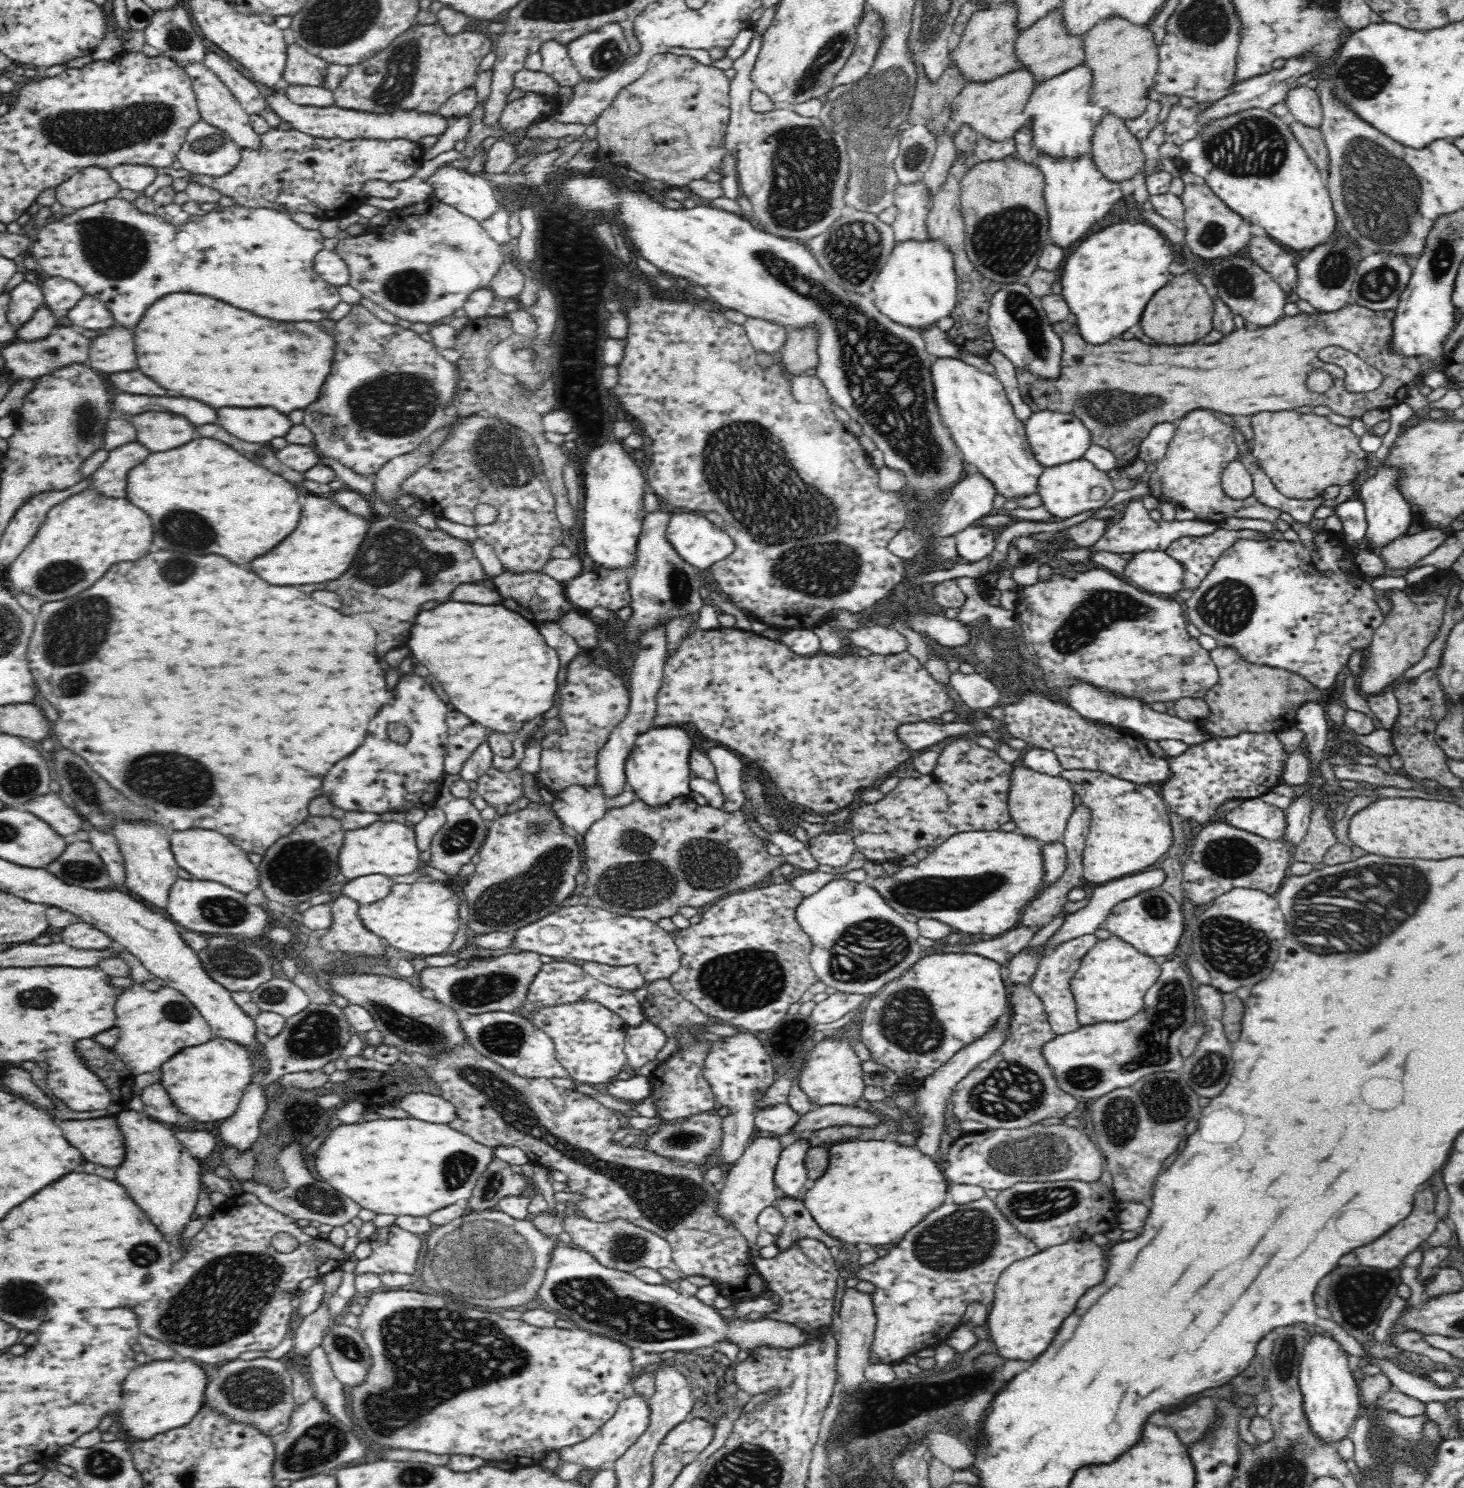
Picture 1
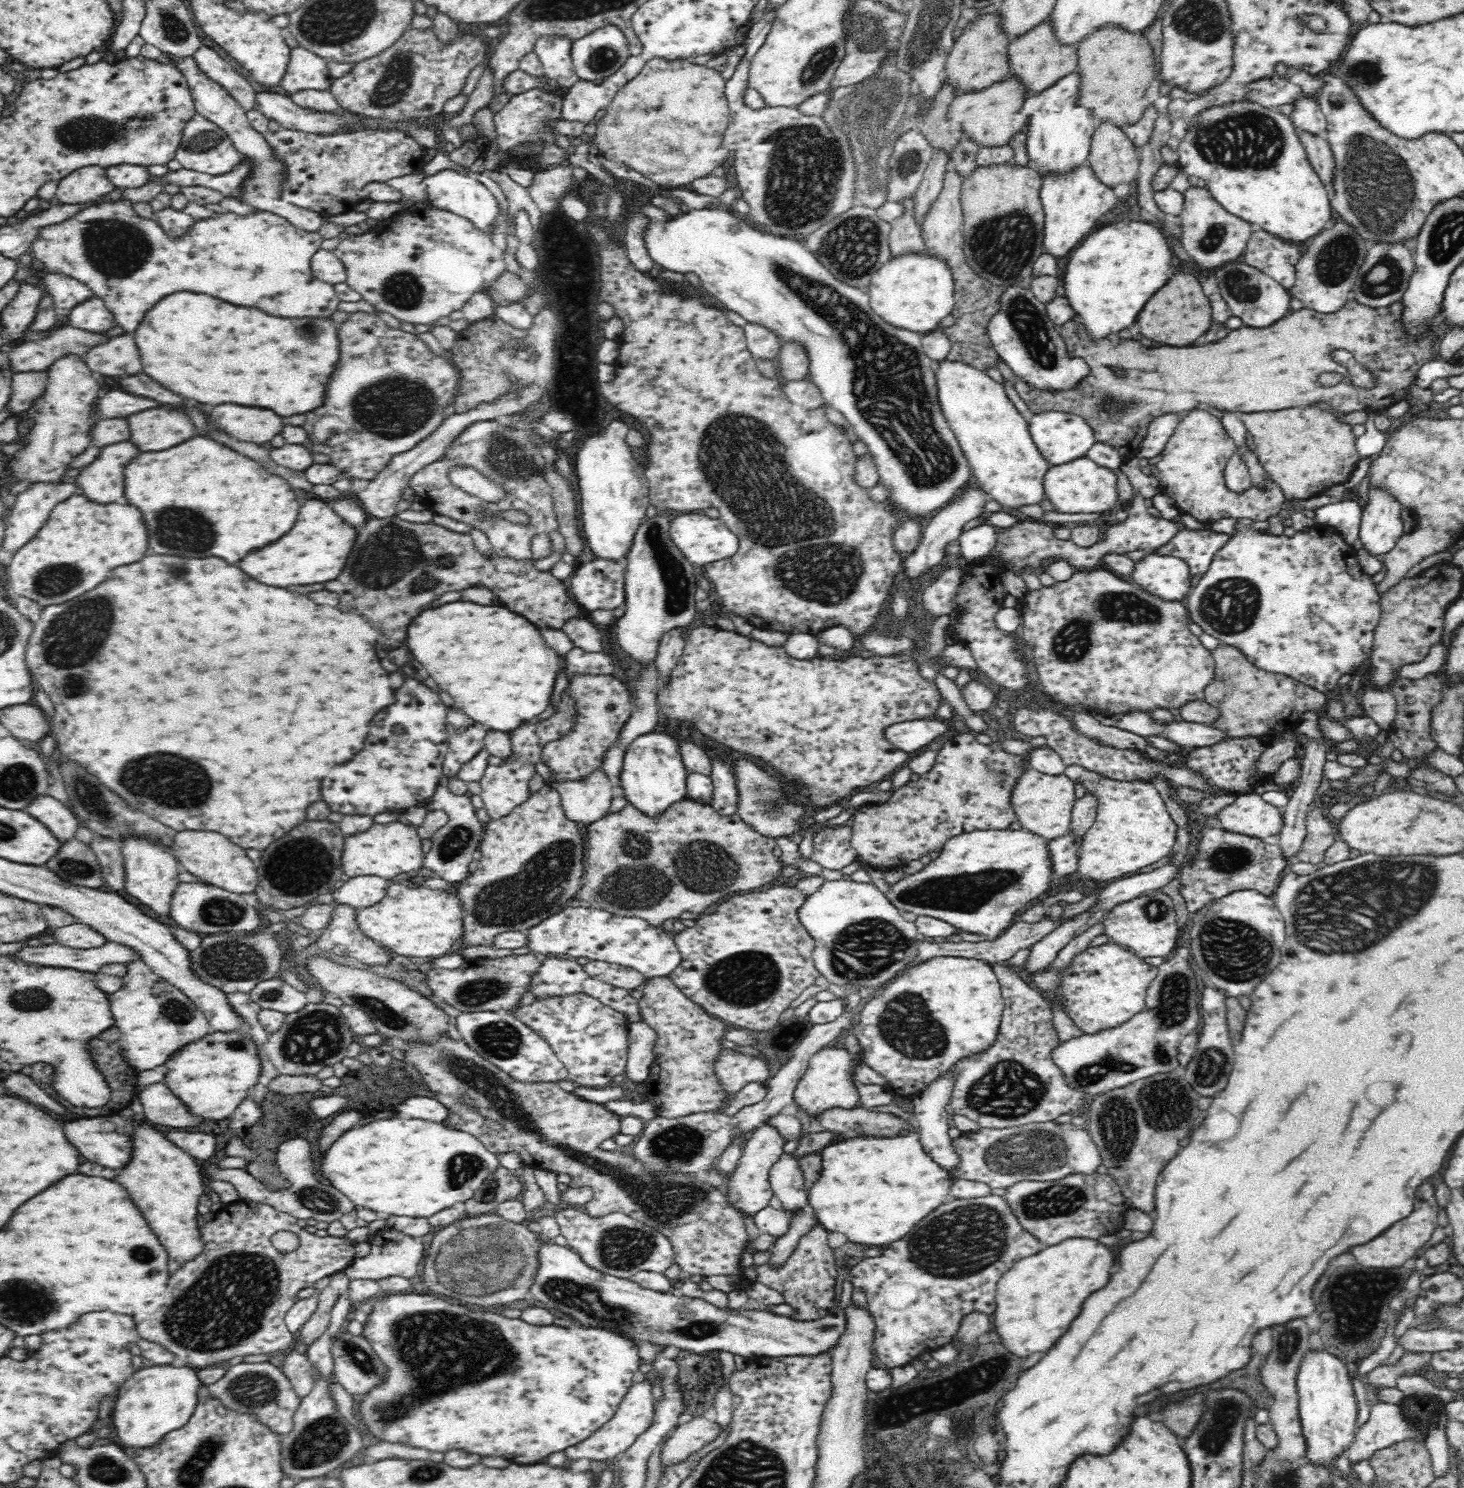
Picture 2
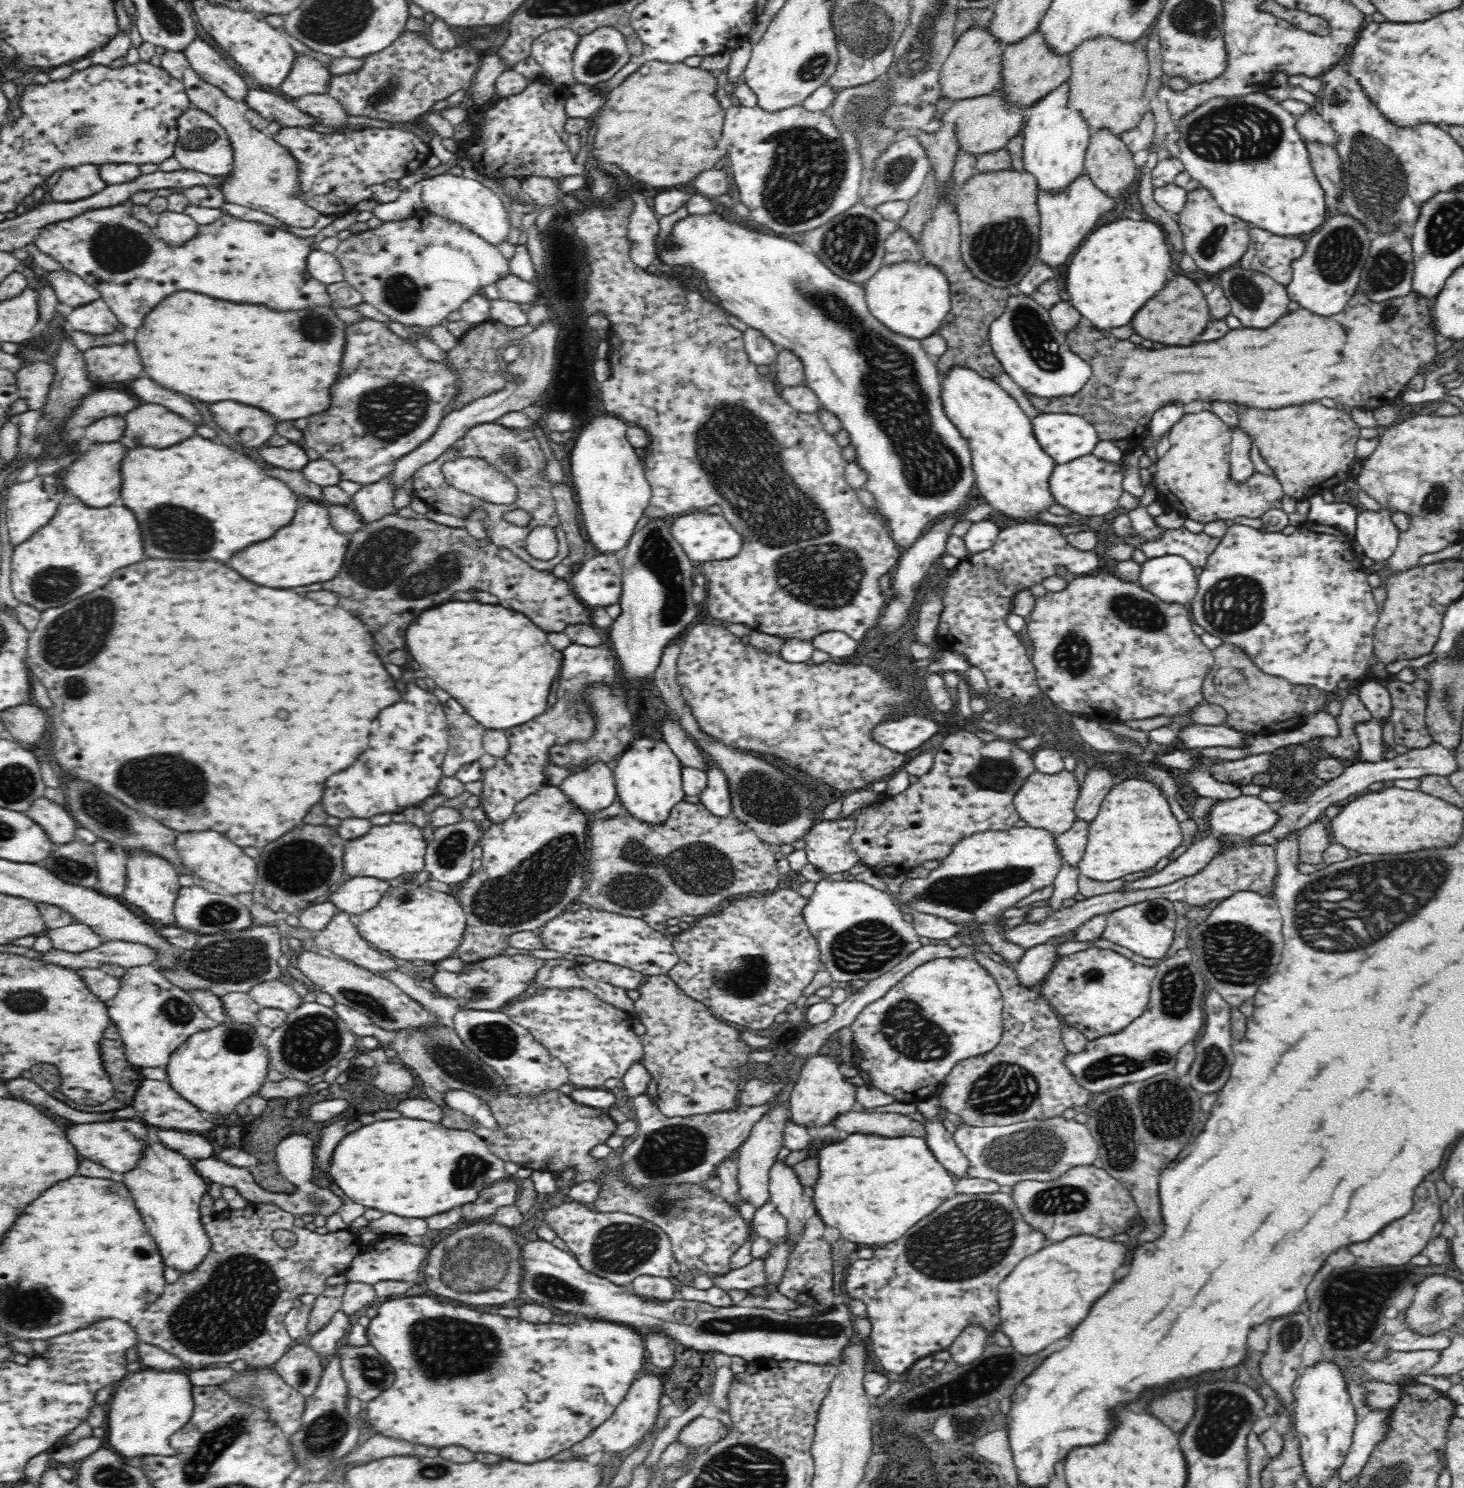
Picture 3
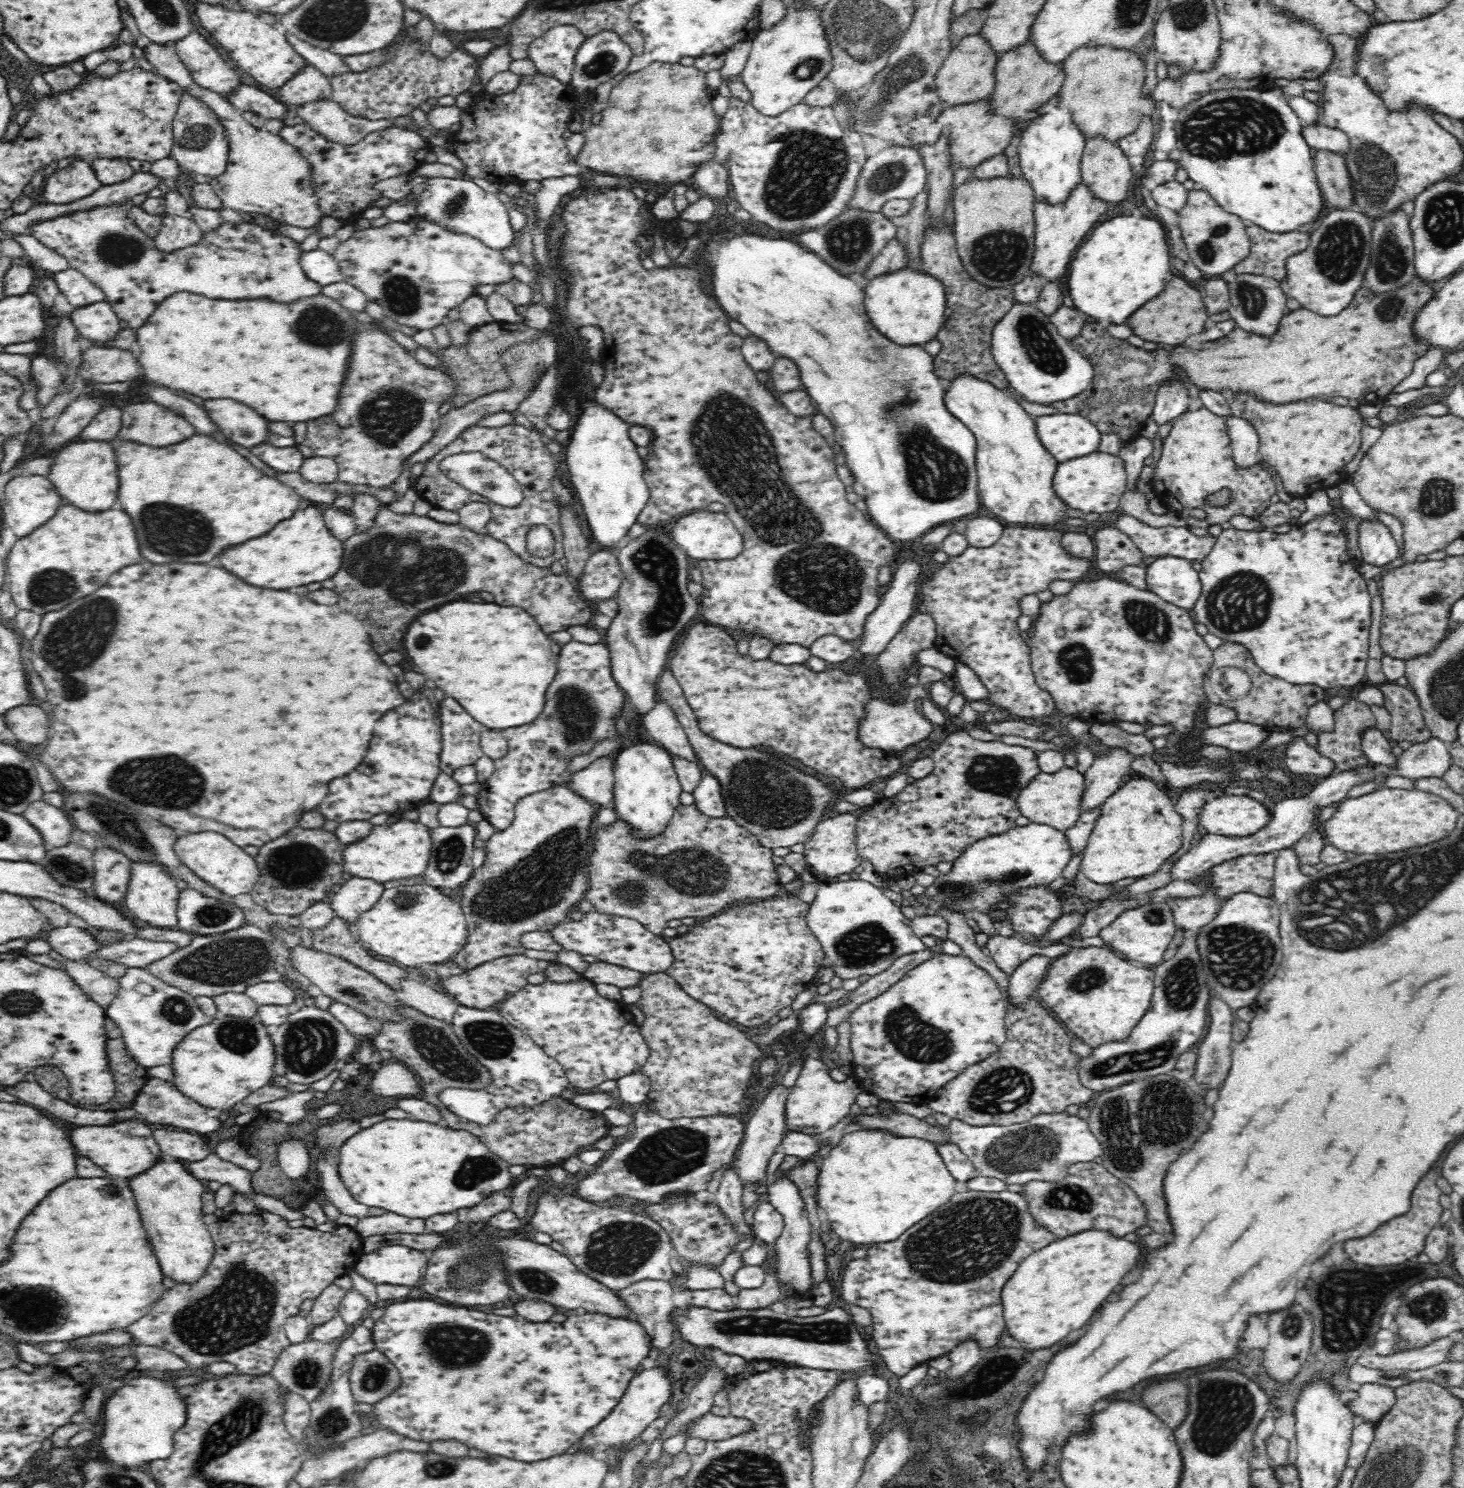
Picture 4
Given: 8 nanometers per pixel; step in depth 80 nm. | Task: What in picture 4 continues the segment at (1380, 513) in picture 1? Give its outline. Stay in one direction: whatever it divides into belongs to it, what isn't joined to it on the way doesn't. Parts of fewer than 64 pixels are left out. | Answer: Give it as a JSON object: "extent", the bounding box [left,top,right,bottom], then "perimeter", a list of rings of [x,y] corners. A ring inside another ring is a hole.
{"extent":[1358,519,1399,569],"perimeter":[[[1379,519],[1363,520],[1360,524],[1358,562],[1364,562],[1374,568],[1386,569],[1399,558],[1399,548],[1388,527]]]}

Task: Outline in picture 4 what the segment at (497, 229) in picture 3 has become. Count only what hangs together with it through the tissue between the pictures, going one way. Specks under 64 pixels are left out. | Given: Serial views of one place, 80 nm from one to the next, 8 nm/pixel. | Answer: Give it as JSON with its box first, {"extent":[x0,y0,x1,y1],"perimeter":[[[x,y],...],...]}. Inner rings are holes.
{"extent":[416,177,519,253],"perimeter":[[[430,177],[424,180],[424,184],[426,186],[416,207],[417,217],[441,226],[446,232],[449,230],[454,234],[476,238],[499,253],[518,245],[519,235],[514,232],[508,210],[497,194],[487,192],[473,181],[463,178]]]}

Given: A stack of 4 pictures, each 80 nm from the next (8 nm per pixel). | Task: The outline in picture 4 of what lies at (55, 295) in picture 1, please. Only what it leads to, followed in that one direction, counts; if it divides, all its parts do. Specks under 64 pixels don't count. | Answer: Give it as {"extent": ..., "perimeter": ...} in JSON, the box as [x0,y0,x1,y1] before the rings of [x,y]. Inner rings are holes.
{"extent":[53,267,106,308],"perimeter":[[[70,267],[53,277],[58,281],[59,292],[76,308],[106,301],[106,293],[79,270]]]}

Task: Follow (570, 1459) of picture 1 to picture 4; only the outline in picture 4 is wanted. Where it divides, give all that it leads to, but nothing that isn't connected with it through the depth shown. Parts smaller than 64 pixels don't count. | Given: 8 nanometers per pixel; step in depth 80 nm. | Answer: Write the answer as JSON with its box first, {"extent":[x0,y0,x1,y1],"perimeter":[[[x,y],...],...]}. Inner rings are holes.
{"extent":[582,1364,672,1452],"perimeter":[[[664,1364],[648,1366],[637,1371],[628,1382],[620,1402],[603,1418],[596,1426],[587,1430],[582,1437],[582,1448],[592,1450],[602,1447],[611,1452],[613,1448],[630,1444],[636,1441],[638,1436],[658,1418],[658,1412],[662,1406],[672,1398],[672,1382],[670,1382],[670,1370]]]}

